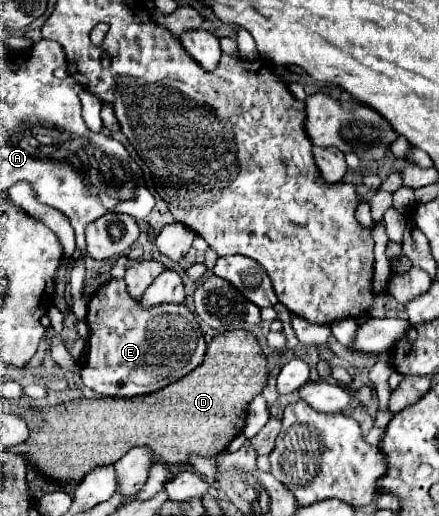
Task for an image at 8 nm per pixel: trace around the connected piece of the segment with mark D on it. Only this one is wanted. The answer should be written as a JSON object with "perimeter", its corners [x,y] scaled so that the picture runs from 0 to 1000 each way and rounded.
{"perimeter":[[[572,641],[499,645],[472,669],[462,703],[449,715],[440,715],[435,727],[421,727],[417,734],[399,738],[385,750],[371,750],[367,758],[317,766],[303,773],[248,773],[248,769],[194,773],[185,769],[157,781],[139,781],[130,789],[84,789],[84,812],[57,812],[66,828],[66,851],[48,859],[43,874],[71,878],[80,870],[89,874],[89,862],[98,862],[93,870],[103,878],[84,886],[62,886],[62,893],[80,897],[93,917],[103,917],[107,924],[144,940],[185,932],[216,905],[262,897],[267,890],[276,890],[276,882],[285,882],[308,862],[349,866],[358,886],[380,901],[426,897],[431,878],[481,886],[490,878],[513,874],[522,859],[554,835],[558,816],[563,816],[567,777],[604,754],[608,734],[613,734],[608,692],[599,688],[595,669]]]}

